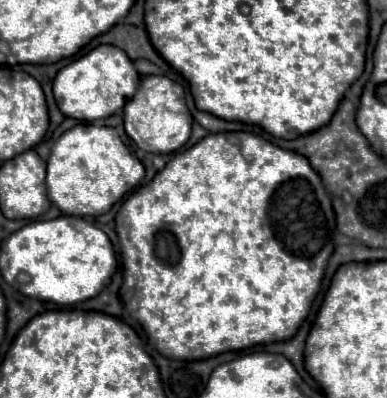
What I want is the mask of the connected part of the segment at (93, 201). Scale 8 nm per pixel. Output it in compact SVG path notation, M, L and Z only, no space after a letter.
M78 124L70 128L56 140L46 161L48 198L70 216L98 216L108 212L142 178L142 162L130 154L118 132L109 126Z

